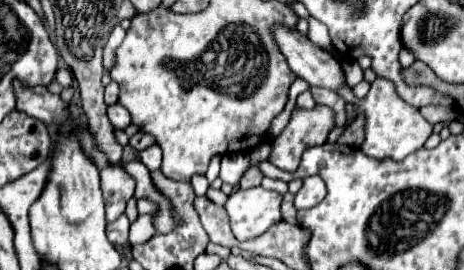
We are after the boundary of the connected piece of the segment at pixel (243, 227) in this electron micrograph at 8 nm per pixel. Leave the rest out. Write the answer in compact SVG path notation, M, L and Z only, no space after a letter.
M254 187L254 189L236 189L228 203L224 205L232 231L238 241L252 239L256 235L261 235L274 223L281 221L279 212L282 195L268 191L264 187Z

